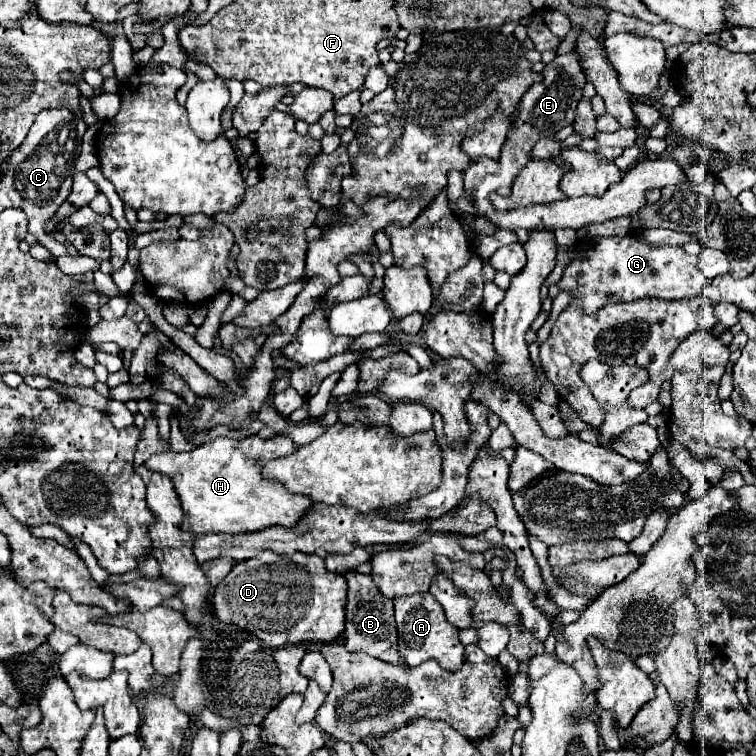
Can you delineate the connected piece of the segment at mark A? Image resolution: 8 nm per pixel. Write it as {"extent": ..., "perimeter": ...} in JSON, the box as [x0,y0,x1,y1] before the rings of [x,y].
{"extent":[395,593,465,671],"perimeter":[[[417,593],[409,597],[397,597],[395,599],[395,621],[399,631],[399,655],[409,665],[415,667],[427,659],[435,659],[443,669],[457,671],[461,663],[465,661],[463,655],[463,643],[459,641],[459,629],[449,625],[441,605],[433,599],[431,593]]]}

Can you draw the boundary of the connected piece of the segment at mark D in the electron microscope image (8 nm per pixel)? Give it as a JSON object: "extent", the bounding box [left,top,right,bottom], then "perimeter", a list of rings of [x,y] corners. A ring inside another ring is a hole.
{"extent":[211,551,345,647],"perimeter":[[[261,551],[261,555],[237,563],[229,575],[217,583],[211,595],[211,605],[219,621],[251,631],[257,639],[265,641],[267,647],[285,647],[301,641],[335,641],[345,629],[345,595],[345,577],[327,571],[325,561],[319,555],[299,551],[293,555],[277,555],[273,551]]]}

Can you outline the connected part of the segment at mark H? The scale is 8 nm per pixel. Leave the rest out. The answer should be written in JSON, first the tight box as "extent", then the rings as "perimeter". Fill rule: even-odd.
{"extent":[145,435,311,535],"perimeter":[[[255,435],[241,441],[219,437],[195,447],[193,451],[155,453],[145,461],[145,467],[171,477],[185,513],[181,523],[183,531],[191,531],[193,535],[247,533],[273,525],[291,527],[311,505],[309,497],[289,493],[278,481],[261,477],[265,461],[285,457],[291,451],[295,451],[295,445],[285,435],[277,435],[275,439],[261,439]]]}

